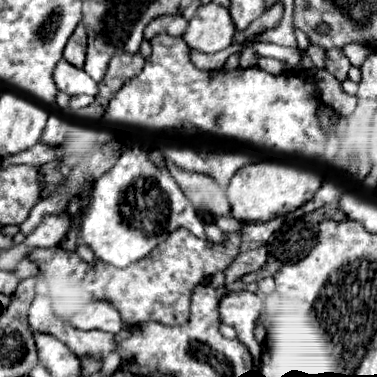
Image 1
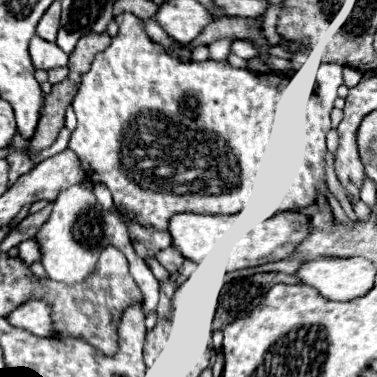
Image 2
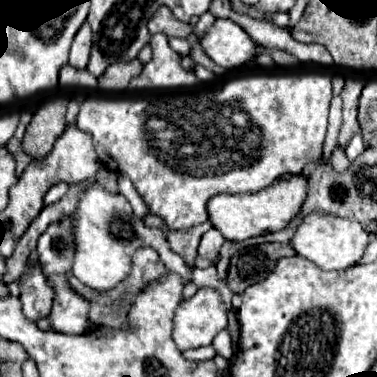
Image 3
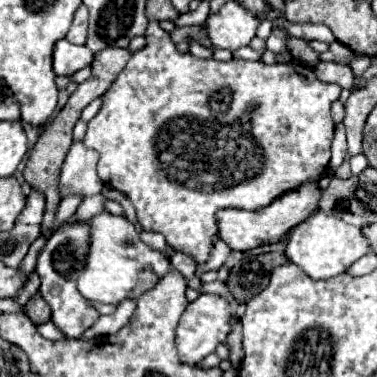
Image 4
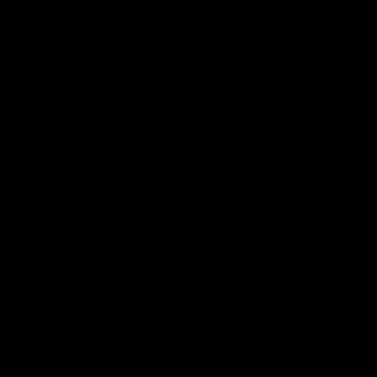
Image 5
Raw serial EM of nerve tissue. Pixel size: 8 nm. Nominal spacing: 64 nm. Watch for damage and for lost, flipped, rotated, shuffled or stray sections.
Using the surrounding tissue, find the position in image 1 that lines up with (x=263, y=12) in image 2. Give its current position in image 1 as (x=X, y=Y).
(x=281, y=3)

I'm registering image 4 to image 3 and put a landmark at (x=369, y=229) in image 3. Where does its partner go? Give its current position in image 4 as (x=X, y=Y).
(x=370, y=237)

